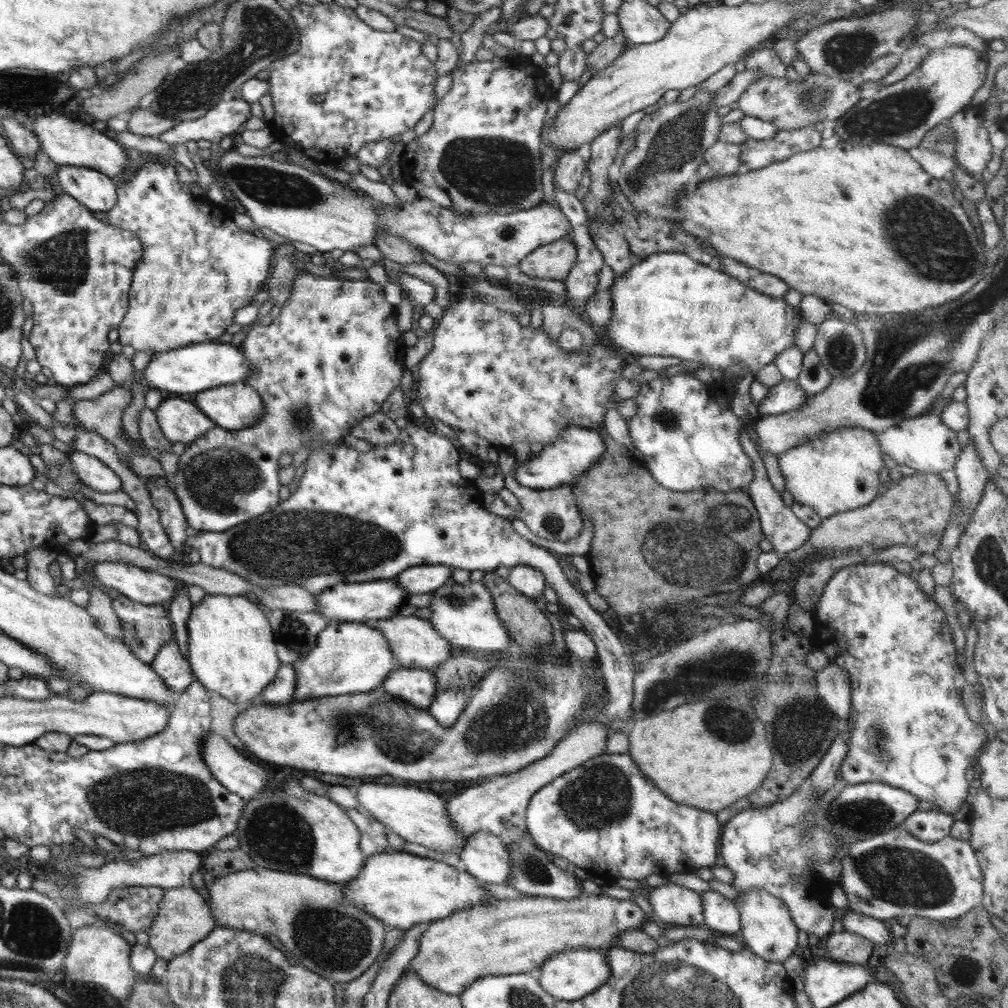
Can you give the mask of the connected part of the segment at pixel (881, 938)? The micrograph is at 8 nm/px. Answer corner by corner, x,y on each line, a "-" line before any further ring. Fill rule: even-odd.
848,909
842,916
842,930
863,936
874,944
885,945
891,940
888,927
889,924
883,920

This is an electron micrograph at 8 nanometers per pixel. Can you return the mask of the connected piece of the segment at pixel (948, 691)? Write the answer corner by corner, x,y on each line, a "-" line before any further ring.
856,563
845,566
835,572
835,575
826,583
824,592
819,596
813,608
816,635
815,648
822,648
830,658
829,664
840,666
850,675
850,736
848,736
848,753
841,762
838,775
848,784
860,784
869,782
886,783
896,788
906,789
917,796
919,800
929,800
935,805
935,809
953,815
960,809
962,804
970,798
968,782
966,781
966,768
974,763
984,746
988,744
986,734
986,723
974,723
966,715
966,708
963,704
963,687
965,678
963,676
961,658
954,647
952,628
946,619
946,614
935,600
927,597
921,589
917,577
900,573
891,563

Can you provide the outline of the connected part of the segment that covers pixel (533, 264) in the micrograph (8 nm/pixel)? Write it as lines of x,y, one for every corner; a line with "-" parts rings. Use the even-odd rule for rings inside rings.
570,238
543,244
526,256
518,268
534,278
564,281
577,260
577,246

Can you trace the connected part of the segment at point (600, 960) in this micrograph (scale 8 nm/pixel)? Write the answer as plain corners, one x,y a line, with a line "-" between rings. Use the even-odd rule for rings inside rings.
575,949
572,951
562,952
546,960
538,968
539,976
537,977
541,987
551,994
555,1000
573,1001
580,1000
583,996
589,995
597,988
600,988
605,980
610,976
610,967
608,951
604,949

